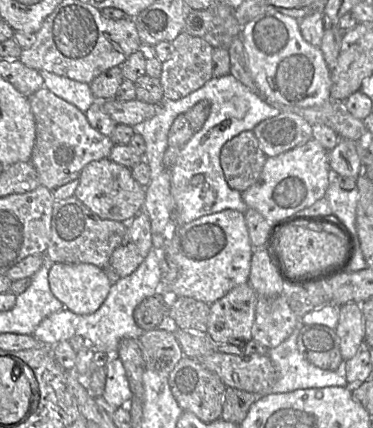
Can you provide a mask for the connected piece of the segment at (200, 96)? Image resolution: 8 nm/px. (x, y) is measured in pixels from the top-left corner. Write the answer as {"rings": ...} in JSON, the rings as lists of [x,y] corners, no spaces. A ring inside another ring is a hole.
{"rings":[[[232,75],[213,77],[201,88],[179,100],[162,99],[158,103],[154,117],[133,126],[135,134],[141,135],[145,141],[144,159],[149,167],[151,157],[156,156],[156,159],[159,159],[158,135],[152,131],[156,128],[156,123],[167,120],[168,115],[174,116],[180,111],[189,110],[201,101],[209,102],[210,114],[202,128],[182,146],[174,164],[168,169],[171,183],[172,220],[179,226],[223,210],[236,210],[243,214],[248,211],[249,207],[243,201],[241,192],[232,189],[226,182],[220,164],[221,149],[227,141],[241,132],[252,131],[260,122],[281,113],[261,94],[251,91]]]}

